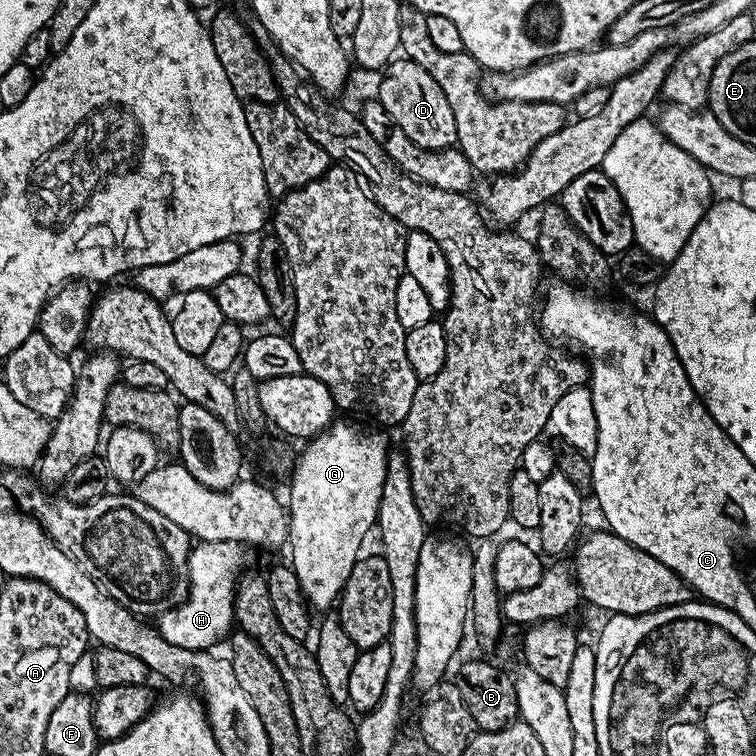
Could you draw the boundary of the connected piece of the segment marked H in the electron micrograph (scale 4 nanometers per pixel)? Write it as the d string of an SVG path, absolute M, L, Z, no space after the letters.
M201 540L188 553L188 597L178 607L160 613L158 631L170 646L182 646L191 652L203 652L215 649L220 639L227 637L234 626L232 603L236 597L236 581L245 571L245 545L238 542L210 542Z

